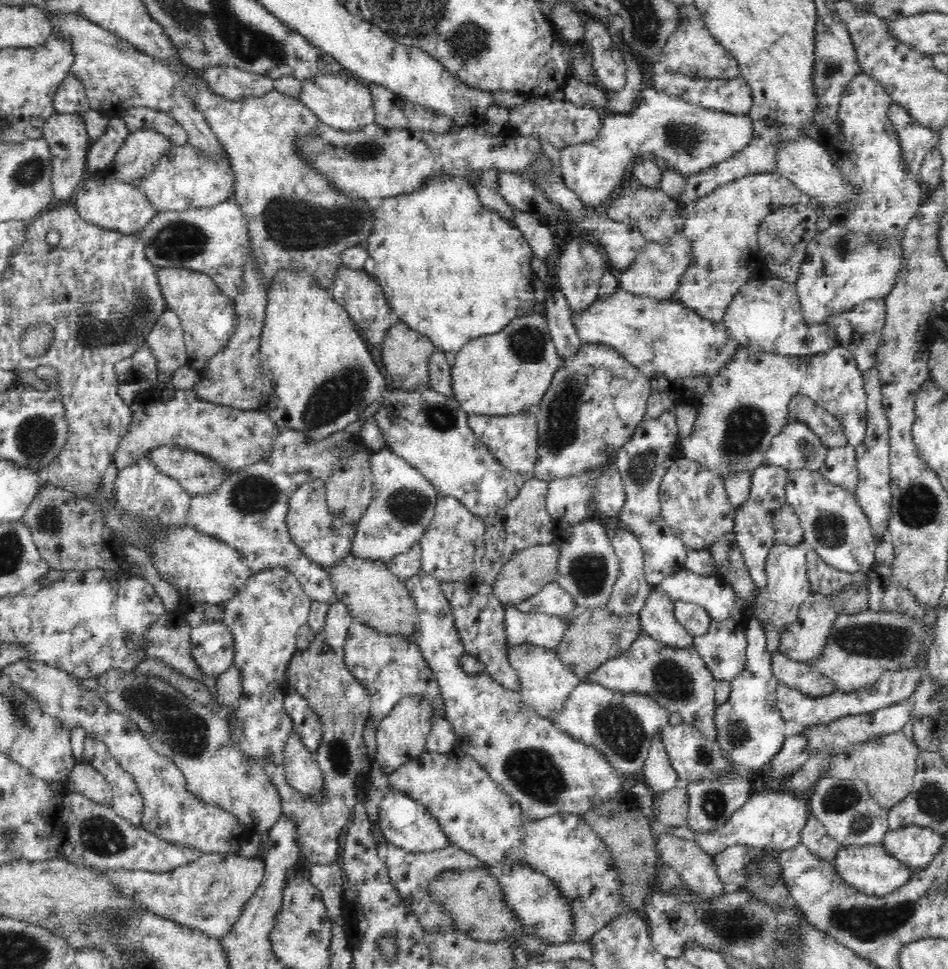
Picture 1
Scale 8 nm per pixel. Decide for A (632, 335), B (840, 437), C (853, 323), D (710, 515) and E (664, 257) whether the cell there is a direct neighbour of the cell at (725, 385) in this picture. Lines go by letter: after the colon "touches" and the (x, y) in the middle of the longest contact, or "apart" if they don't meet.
A: touches (724, 362)
B: touches (822, 408)
C: touches (853, 356)
D: touches (701, 466)
E: apart

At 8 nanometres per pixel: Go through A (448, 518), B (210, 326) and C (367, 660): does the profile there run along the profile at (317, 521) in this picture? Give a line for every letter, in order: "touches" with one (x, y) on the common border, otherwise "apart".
A: apart
B: apart
C: apart

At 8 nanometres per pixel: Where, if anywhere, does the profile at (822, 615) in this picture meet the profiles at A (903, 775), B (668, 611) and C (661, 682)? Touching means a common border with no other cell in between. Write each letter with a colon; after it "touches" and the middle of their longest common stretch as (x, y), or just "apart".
A: apart
B: apart
C: apart

